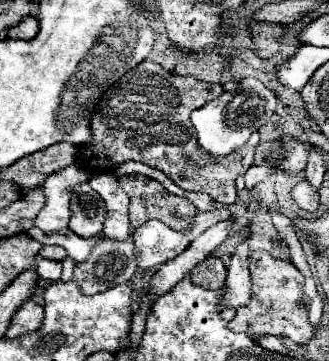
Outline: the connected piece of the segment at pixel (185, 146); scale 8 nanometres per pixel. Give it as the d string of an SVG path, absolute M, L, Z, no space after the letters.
M150 60L140 62L114 82L98 100L90 116L92 142L78 148L78 160L88 174L108 172L126 161L142 162L162 171L176 186L188 192L206 192L220 204L236 202L234 178L244 174L232 164L230 156L212 156L196 142L190 114L196 108L216 100L222 94L220 84L200 82L192 76L176 76Z

